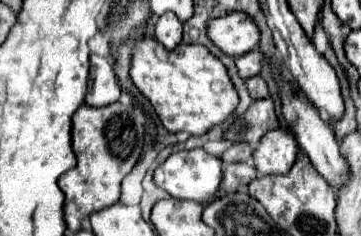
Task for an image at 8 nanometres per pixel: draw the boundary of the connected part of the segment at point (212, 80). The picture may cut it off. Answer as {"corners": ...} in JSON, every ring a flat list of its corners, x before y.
{"corners":[[142,39,132,53,130,77,140,93,148,97,162,125,172,133,188,131,194,137,204,135,234,115,240,103,228,69,204,45,180,43,168,51,156,39]]}

